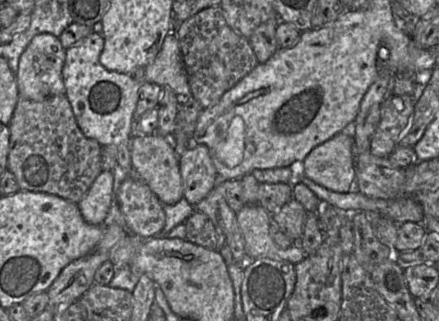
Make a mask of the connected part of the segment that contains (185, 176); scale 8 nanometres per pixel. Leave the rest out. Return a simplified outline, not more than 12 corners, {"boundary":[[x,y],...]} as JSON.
{"boundary":[[207,146],[179,157],[183,198],[196,206],[218,183]]}

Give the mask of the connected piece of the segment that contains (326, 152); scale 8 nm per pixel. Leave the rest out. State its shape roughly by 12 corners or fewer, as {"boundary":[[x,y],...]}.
{"boundary":[[346,128],[296,167],[333,192],[357,190]]}

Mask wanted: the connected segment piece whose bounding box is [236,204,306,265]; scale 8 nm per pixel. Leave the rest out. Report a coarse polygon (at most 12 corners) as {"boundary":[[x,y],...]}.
{"boundary":[[260,204],[236,213],[247,257],[301,262],[298,242],[282,249]]}

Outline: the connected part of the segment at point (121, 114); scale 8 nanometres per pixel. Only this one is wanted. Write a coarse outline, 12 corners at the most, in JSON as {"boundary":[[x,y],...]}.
{"boundary":[[103,36],[65,50],[65,95],[83,135],[132,171],[144,82],[105,69]]}

